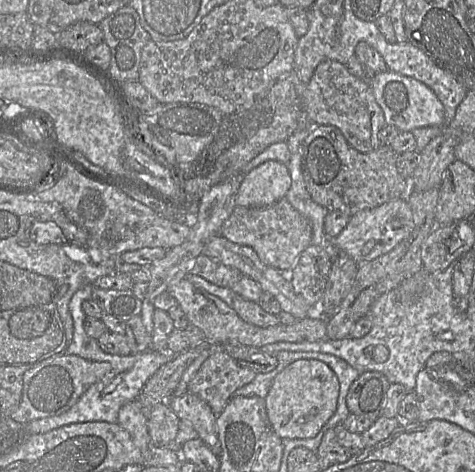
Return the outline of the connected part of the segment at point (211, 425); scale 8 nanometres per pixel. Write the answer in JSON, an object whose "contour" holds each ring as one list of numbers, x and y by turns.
{"contour":[[186,392,181,396,172,396,168,399,169,406,180,420,191,422,199,438,217,456,221,453,221,444,218,438,216,415,210,406,197,395]]}

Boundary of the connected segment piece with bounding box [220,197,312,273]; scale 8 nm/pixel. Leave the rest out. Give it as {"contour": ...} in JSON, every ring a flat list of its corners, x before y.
{"contour":[[284,197,262,208,236,205,224,222,220,235,231,242,251,247,263,263,288,273,301,253,311,244,312,226]]}

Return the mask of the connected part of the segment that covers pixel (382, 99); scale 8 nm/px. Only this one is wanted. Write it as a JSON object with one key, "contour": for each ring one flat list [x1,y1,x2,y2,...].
{"contour":[[353,55,346,64,348,71,364,80,371,87,375,100,381,107,387,125,395,126,399,132,406,132,420,127,446,127,444,106,436,94,424,83,387,70,373,77,367,77,365,71]]}

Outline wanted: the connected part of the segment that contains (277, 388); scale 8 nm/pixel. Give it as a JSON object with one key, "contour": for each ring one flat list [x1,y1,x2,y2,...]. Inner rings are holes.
{"contour":[[300,359,274,378,264,399,269,422,281,439,309,439,334,415,338,396,338,378,327,364,316,359]]}

